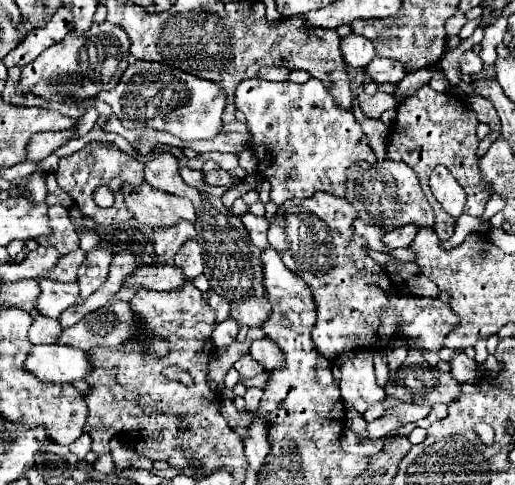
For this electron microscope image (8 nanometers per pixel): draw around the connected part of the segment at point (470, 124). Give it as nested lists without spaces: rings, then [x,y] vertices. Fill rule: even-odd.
[[[428,84],[422,86],[420,90],[416,90],[412,96],[400,100],[396,106],[396,120],[392,122],[390,134],[388,134],[388,160],[406,162],[420,178],[422,190],[434,206],[434,214],[436,214],[434,232],[438,234],[440,240],[450,240],[450,236],[454,234],[456,220],[452,216],[448,216],[446,212],[442,212],[442,206],[436,202],[436,198],[432,196],[432,192],[426,186],[428,176],[438,164],[442,164],[464,186],[466,176],[472,174],[472,162],[464,162],[464,158],[474,158],[476,126],[478,126],[478,118],[472,108],[464,106],[448,92],[432,90]]]

